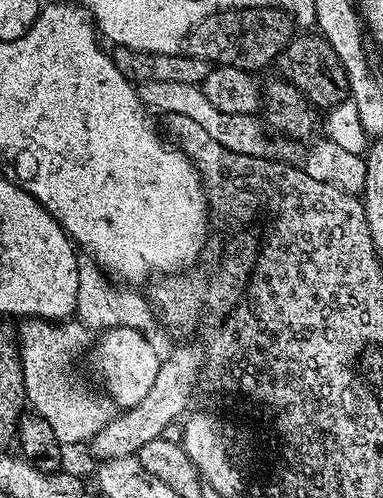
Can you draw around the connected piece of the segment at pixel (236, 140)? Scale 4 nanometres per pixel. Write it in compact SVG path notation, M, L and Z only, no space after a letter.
M169 82L146 83L139 86L138 92L140 101L153 114L186 115L186 119L198 123L198 127L202 127L202 131L206 131L206 135L210 135L210 139L214 139L214 143L222 143L222 147L226 147L226 151L234 151L238 155L250 155L251 157L268 157L271 154L273 158L281 161L298 163L300 169L306 171L306 175L310 175L310 179L330 183L353 195L363 194L366 183L364 157L361 154L346 151L343 147L338 147L338 143L327 139L313 140L311 142L313 145L304 154L300 150L292 150L278 141L272 141L268 145L269 130L259 116L250 113L230 115L227 111L218 111L218 107L214 107L214 103L210 103L210 99L206 99L203 88L198 85Z

